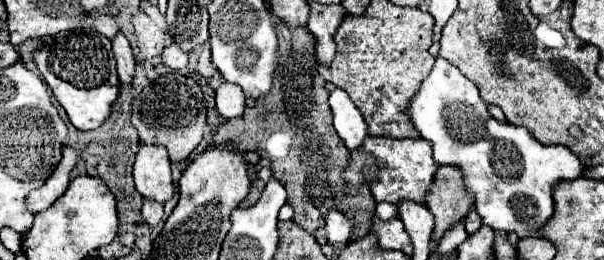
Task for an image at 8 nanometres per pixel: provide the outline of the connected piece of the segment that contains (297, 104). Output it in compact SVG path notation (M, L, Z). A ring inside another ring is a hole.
M277 22L277 36L279 36L279 62L277 62L277 70L275 70L275 82L273 82L273 90L255 100L255 106L247 106L243 116L227 120L223 126L219 126L215 130L215 140L213 144L223 144L227 142L235 142L239 150L247 152L247 150L255 150L259 152L263 158L271 160L271 172L273 178L277 178L285 190L287 190L287 204L293 206L295 210L295 222L307 230L309 234L315 234L319 230L319 226L323 224L325 216L331 210L337 210L337 192L343 194L343 200L349 196L349 200L357 198L357 208L365 210L367 214L375 212L375 200L371 196L371 190L367 184L363 184L363 188L359 188L359 192L347 192L347 182L343 180L343 168L349 164L349 150L345 148L343 140L337 136L335 128L333 128L333 114L331 108L327 104L329 92L325 88L323 78L317 72L317 58L315 58L315 38L307 28L287 28L287 24Z

